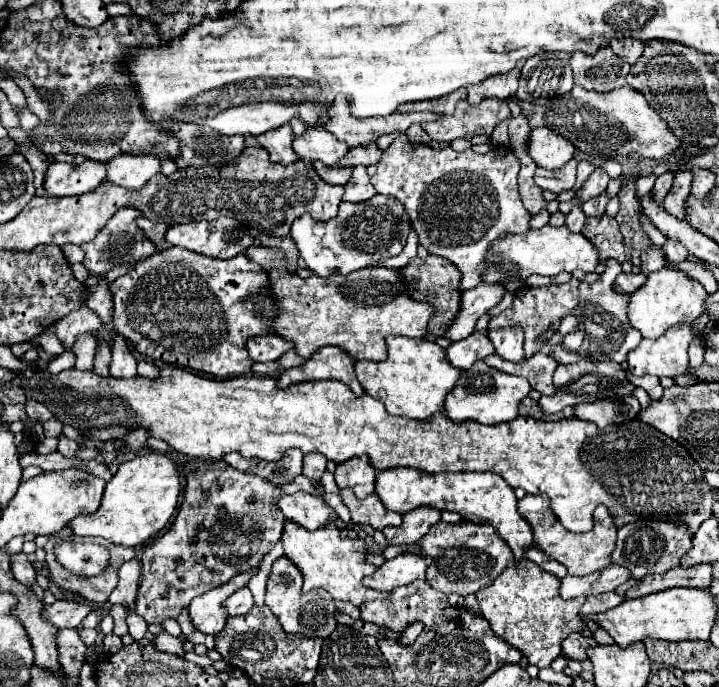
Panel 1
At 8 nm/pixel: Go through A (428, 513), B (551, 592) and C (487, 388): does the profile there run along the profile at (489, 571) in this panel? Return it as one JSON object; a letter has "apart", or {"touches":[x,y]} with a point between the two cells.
{"A":{"touches":[428,530]},"B":{"touches":[495,578]},"C":"apart"}

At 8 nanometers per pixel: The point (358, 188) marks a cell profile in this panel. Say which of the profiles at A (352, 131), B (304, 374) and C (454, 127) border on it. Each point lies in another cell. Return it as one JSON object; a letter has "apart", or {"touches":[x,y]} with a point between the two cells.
{"A":"apart","B":"apart","C":"apart"}

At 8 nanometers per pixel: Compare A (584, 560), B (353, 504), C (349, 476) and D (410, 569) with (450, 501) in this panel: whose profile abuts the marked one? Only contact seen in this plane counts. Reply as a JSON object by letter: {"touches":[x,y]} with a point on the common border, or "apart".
{"A":{"touches":[526,521]},"B":{"touches":[385,505]},"C":{"touches":[374,481]},"D":"apart"}

